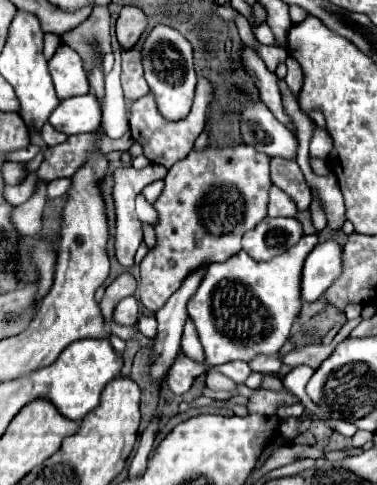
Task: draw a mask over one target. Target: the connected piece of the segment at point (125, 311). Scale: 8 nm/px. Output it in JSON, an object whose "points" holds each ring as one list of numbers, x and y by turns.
{"points":[[133,296,129,298,123,298,117,306,115,306,115,312,113,312,113,320,121,326,133,326,137,322,137,314,139,314,139,308,137,308,137,300]]}

